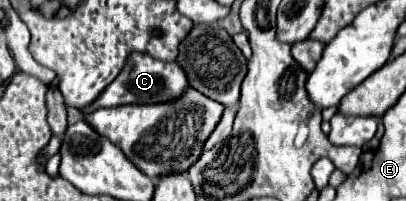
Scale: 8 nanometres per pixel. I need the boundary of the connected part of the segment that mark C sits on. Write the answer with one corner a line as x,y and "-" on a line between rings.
135,51
129,55
129,59
125,61
125,67
113,79
113,83
109,83
109,87
105,87
105,91
99,95
99,99
95,99
89,105
89,113
93,113
95,109
101,109
101,107
117,107
117,105
129,105
129,103
159,103
165,99
169,101
169,99
179,97
187,85
189,83
187,83
185,71
181,69
181,65
177,61
165,63
151,55

